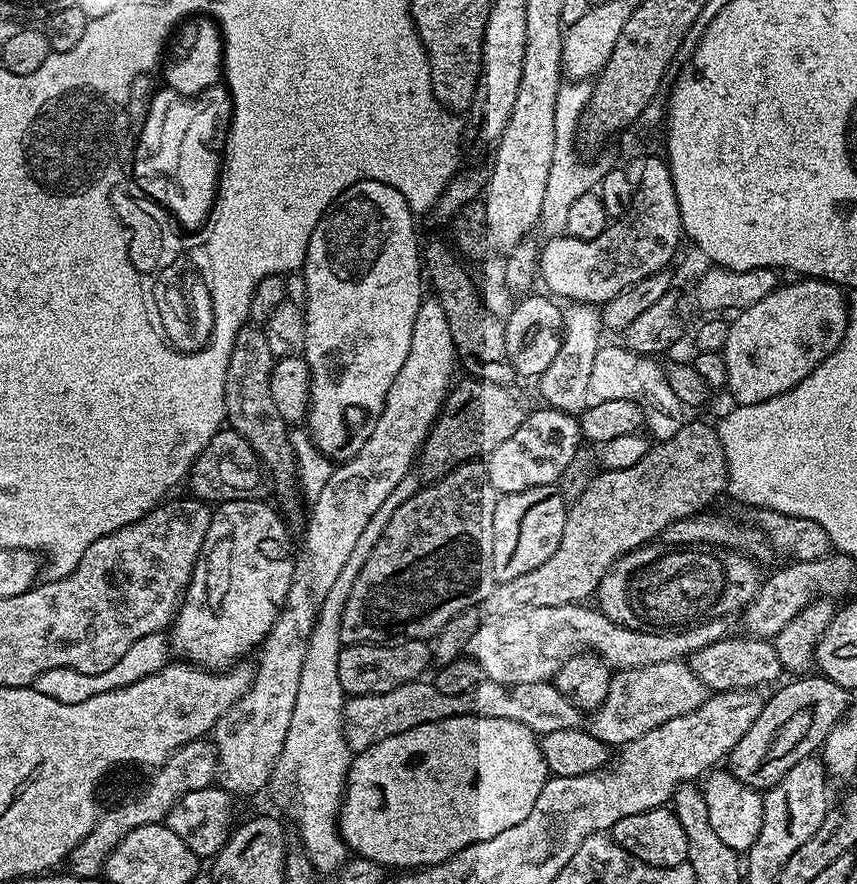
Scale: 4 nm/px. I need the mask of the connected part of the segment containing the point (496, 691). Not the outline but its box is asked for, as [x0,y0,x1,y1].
[344,678,582,753]

